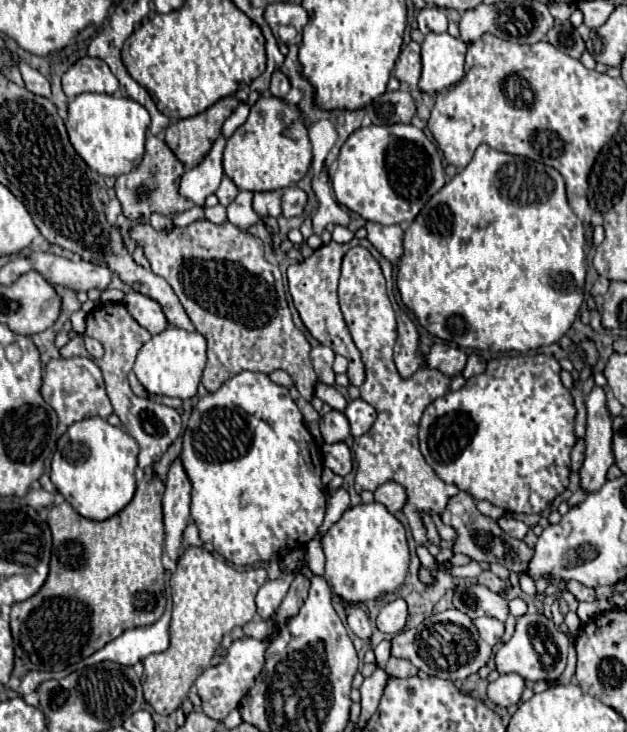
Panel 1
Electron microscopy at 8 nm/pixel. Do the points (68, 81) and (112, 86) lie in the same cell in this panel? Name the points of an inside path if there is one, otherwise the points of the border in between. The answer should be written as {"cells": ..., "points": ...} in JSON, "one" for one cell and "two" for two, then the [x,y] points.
{"cells":"one","points":[[88,75],[97,79],[108,77]]}

